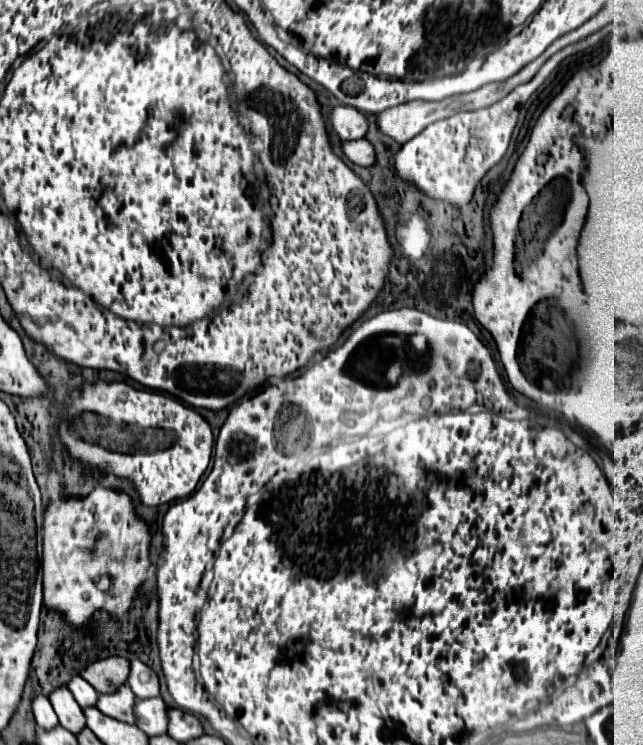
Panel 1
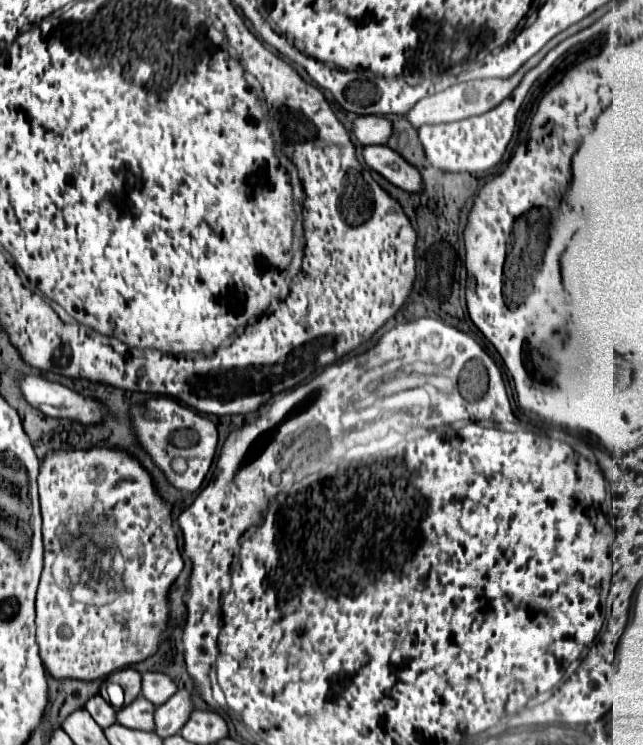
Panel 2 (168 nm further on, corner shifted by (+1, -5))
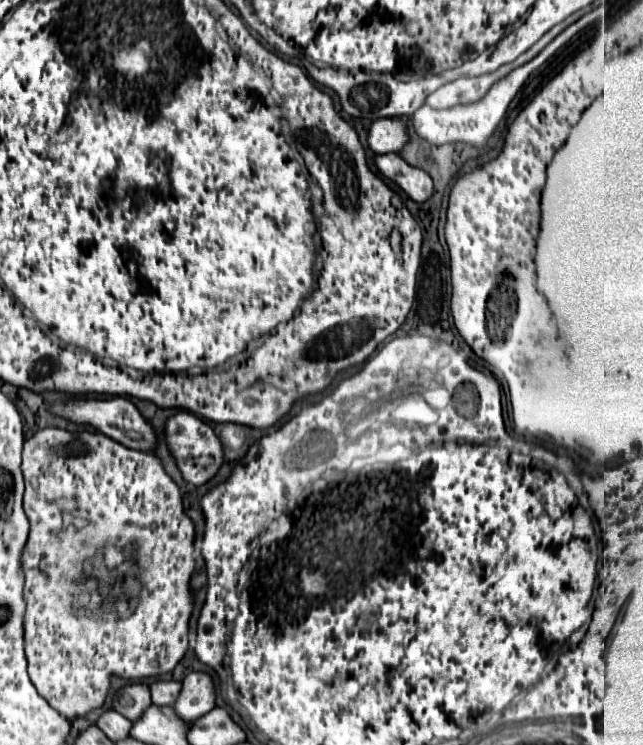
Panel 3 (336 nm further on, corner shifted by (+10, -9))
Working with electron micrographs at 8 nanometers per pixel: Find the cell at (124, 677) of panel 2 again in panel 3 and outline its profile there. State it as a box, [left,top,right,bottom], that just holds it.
[114,683,152,721]

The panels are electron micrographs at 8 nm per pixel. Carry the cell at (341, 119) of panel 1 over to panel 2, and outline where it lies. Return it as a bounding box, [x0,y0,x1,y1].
[351,117,391,145]

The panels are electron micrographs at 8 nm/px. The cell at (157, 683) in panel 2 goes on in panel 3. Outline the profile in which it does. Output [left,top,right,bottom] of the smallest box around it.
[150,681,182,705]

